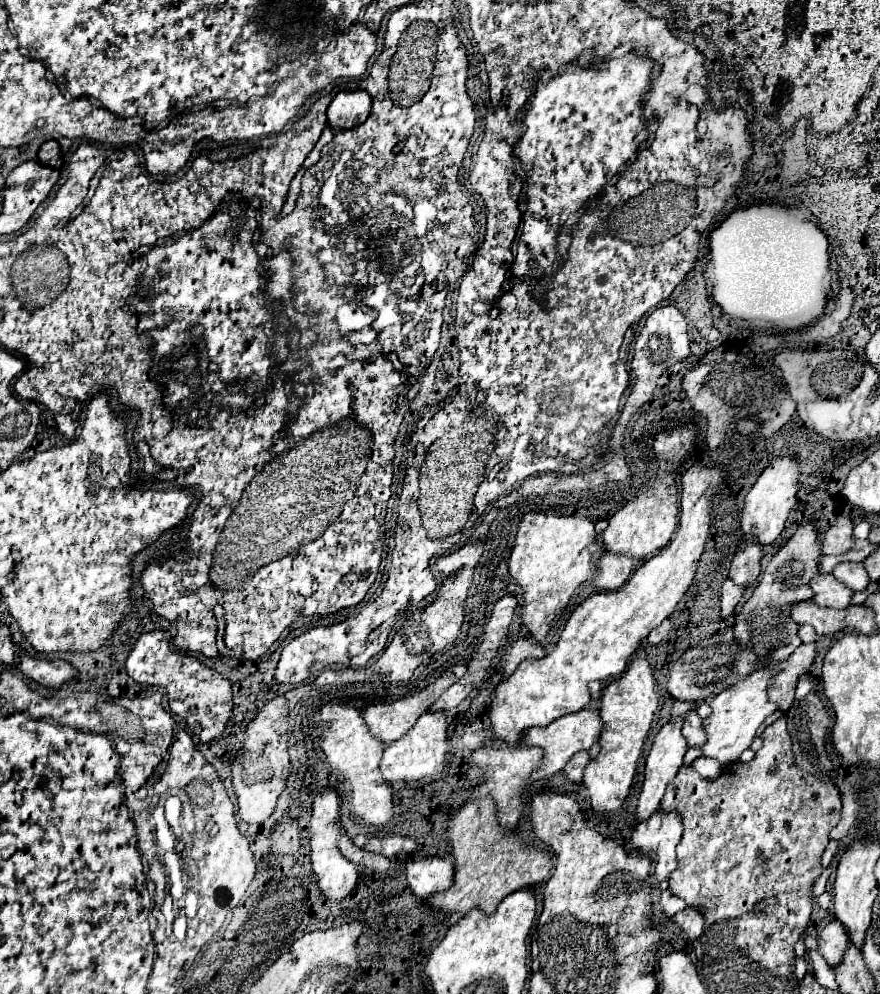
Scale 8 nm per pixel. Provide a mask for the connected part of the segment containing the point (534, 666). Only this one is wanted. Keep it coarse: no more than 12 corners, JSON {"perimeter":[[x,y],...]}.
{"perimeter":[[724,472],[682,474],[676,538],[496,686],[516,746],[622,674],[692,584]]}

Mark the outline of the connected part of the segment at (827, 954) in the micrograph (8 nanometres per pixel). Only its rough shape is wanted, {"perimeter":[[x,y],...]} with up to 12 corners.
{"perimeter":[[832,920],[818,936],[818,952],[832,968],[850,944],[848,932]]}

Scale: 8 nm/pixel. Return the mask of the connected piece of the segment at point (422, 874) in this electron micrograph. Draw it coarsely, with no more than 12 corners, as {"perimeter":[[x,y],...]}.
{"perimeter":[[454,862],[406,864],[412,892],[428,900],[454,882]]}

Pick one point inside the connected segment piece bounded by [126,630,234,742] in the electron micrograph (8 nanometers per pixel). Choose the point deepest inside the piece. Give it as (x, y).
(153, 661)

